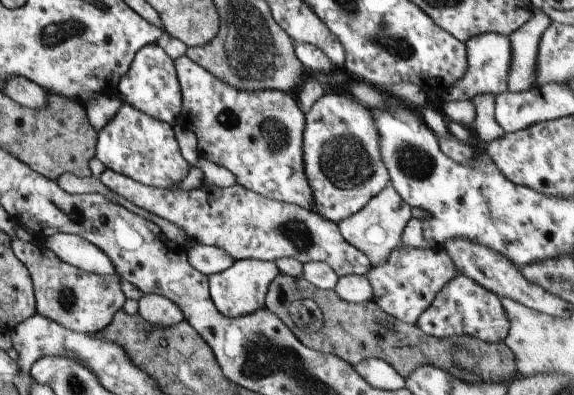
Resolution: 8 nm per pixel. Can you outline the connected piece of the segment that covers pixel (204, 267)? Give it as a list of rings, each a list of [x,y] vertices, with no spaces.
[[[195,244],[186,251],[188,262],[206,276],[212,276],[229,269],[234,259],[221,248]]]

